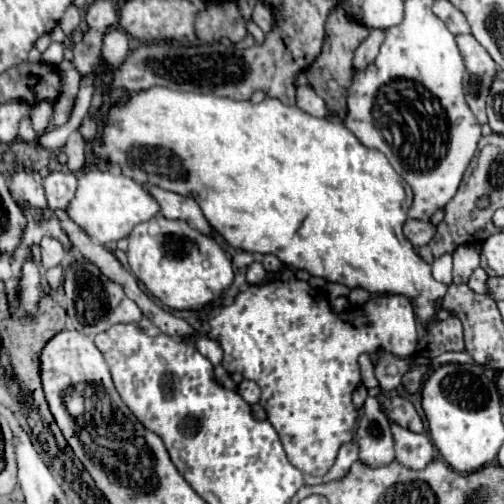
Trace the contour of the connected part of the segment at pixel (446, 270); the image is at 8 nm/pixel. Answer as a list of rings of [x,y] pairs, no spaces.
[[[442,255],[440,259],[436,259],[436,263],[432,263],[432,275],[438,281],[450,283],[452,281],[452,255]]]

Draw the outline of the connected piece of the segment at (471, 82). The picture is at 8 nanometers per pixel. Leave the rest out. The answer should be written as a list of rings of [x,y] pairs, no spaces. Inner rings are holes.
[[[456,35],[456,43],[466,63],[466,75],[464,75],[466,101],[476,119],[480,123],[486,123],[484,107],[492,85],[492,75],[496,75],[496,63],[472,35]]]

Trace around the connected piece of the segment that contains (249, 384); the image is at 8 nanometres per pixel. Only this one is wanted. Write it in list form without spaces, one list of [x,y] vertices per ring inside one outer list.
[[[242,381],[240,385],[238,385],[238,393],[242,395],[242,399],[246,401],[246,403],[250,403],[250,405],[254,405],[254,403],[258,403],[260,401],[260,387],[254,383],[254,381]]]

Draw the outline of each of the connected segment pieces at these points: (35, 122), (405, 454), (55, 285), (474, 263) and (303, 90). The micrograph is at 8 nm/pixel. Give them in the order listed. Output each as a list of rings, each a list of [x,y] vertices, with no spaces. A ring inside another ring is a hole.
[[[36,103],[36,107],[32,107],[32,127],[36,131],[38,137],[42,137],[46,133],[46,125],[52,117],[52,107],[48,107],[48,103]]]
[[[392,425],[396,461],[404,467],[424,469],[434,459],[434,445],[428,433],[412,433],[400,425]]]
[[[54,267],[54,269],[48,269],[44,277],[46,277],[46,281],[48,281],[48,285],[50,285],[52,293],[56,293],[56,291],[62,287],[62,267]]]
[[[460,245],[454,251],[454,281],[468,283],[472,271],[480,265],[480,255],[472,245]]]
[[[304,85],[304,87],[298,87],[296,91],[296,105],[314,115],[314,117],[326,117],[328,111],[326,111],[326,105],[324,105],[324,99],[316,95],[316,91],[310,87],[310,85]]]

